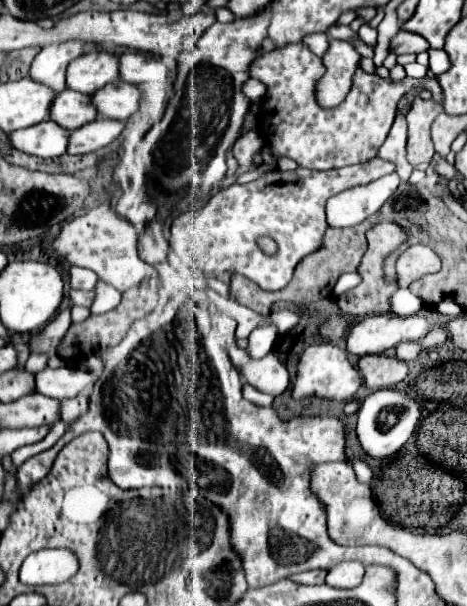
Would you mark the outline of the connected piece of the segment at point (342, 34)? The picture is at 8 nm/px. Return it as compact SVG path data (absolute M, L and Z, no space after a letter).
M333 25L333 27L327 31L327 35L329 35L331 39L345 39L345 41L349 41L351 37L355 37L355 33L353 33L349 27L345 27L345 25Z

